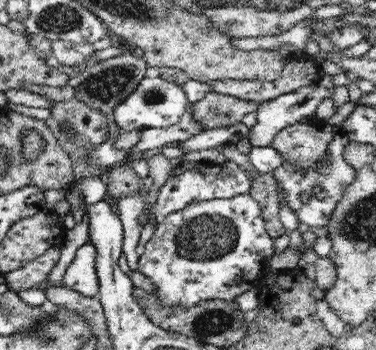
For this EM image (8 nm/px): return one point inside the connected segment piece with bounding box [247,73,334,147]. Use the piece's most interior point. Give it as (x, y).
(272, 116)

